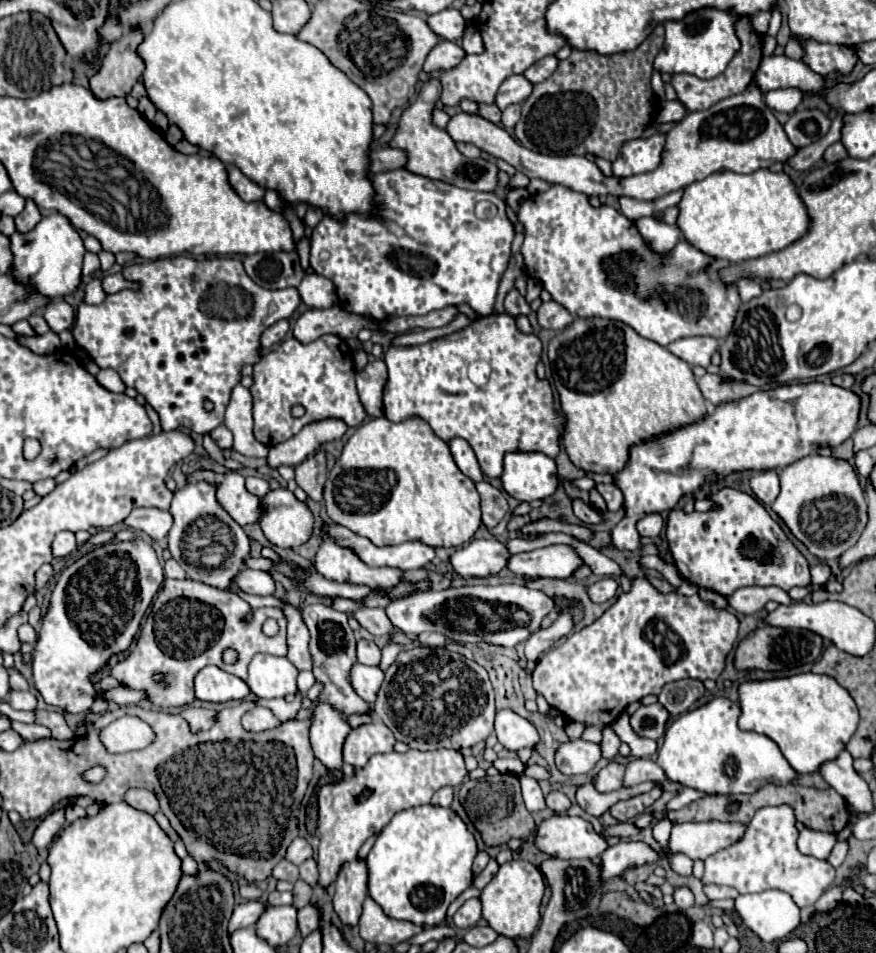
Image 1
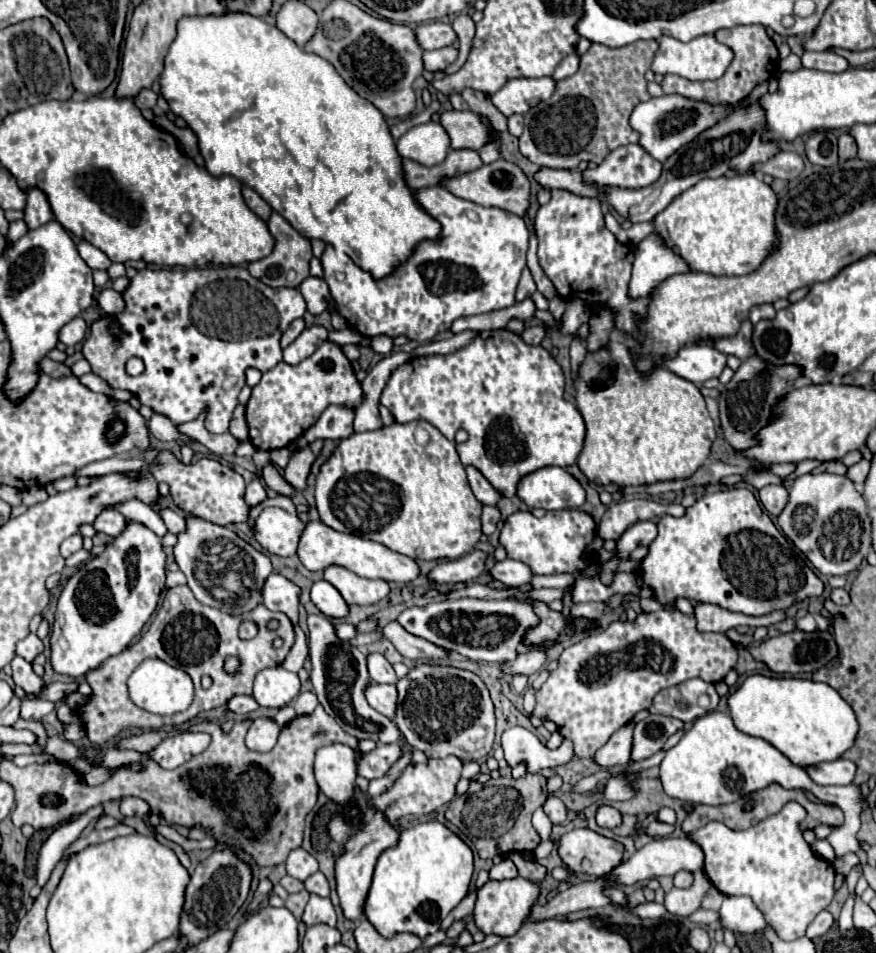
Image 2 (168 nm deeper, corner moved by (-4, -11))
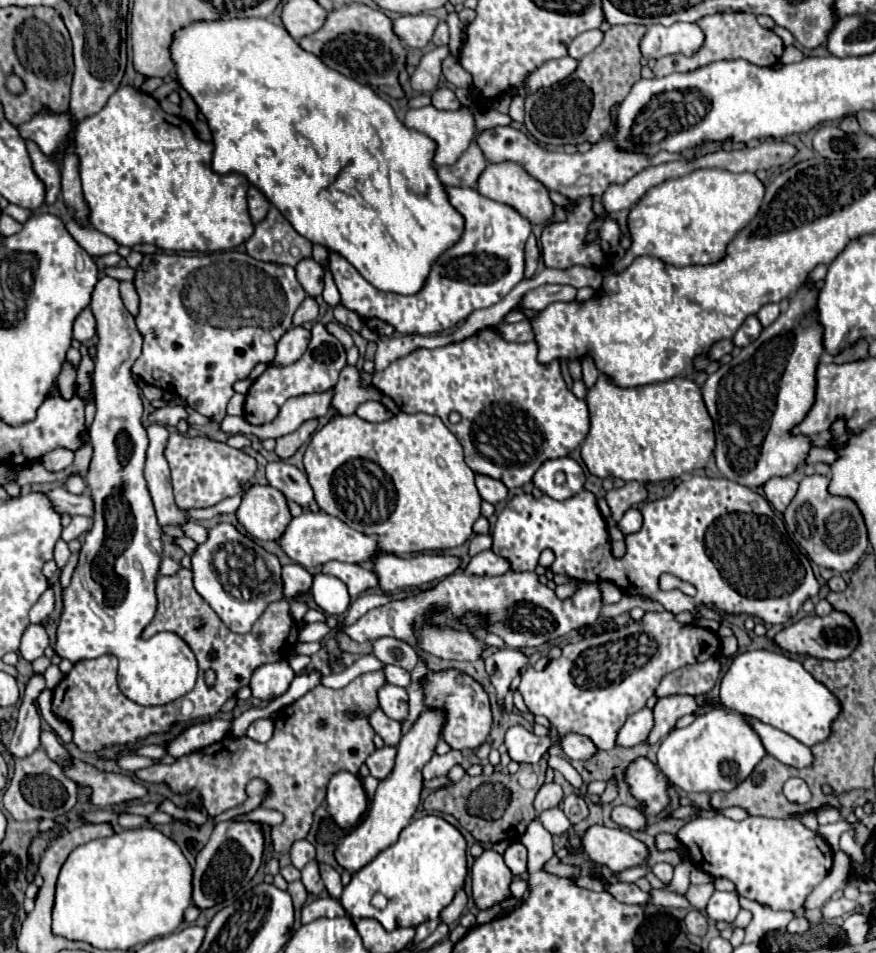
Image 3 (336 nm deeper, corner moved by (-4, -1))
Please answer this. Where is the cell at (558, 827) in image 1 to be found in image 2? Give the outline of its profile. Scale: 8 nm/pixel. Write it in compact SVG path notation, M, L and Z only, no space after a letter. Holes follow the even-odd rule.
M574 829L562 835L558 845L562 861L574 873L604 877L622 863L624 845L590 829Z

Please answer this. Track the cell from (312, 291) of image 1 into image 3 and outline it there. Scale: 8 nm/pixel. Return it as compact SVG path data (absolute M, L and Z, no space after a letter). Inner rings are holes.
M302 259L298 265L296 265L296 277L300 281L300 285L304 287L306 295L310 297L320 297L322 295L322 267L320 263L316 263L314 259Z

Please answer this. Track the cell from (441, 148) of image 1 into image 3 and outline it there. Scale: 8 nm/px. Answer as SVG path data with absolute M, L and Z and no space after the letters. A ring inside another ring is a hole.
M514 161L488 163L486 169L478 177L476 191L480 195L492 199L492 201L506 203L506 205L514 207L520 215L524 215L532 223L546 223L552 217L552 213L554 213L552 201L548 197L548 189L540 181L536 181L520 163L514 163Z

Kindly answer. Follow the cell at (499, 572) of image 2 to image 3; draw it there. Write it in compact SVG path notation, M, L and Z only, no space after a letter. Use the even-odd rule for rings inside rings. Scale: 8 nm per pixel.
M482 551L472 557L466 573L470 575L504 575L510 571L510 561L496 555L494 551Z

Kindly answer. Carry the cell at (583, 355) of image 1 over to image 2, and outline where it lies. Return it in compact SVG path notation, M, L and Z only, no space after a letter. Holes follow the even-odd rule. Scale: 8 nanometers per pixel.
M610 341L604 349L586 355L576 377L576 405L586 421L586 441L578 467L596 485L650 485L690 477L704 465L716 439L716 425L710 419L700 389L666 367L656 367L652 373L642 375L634 367L634 357L626 343Z

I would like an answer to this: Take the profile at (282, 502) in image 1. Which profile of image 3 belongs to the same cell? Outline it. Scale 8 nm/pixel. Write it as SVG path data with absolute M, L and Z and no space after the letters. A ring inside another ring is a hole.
M270 485L248 487L236 517L254 539L262 541L278 541L292 521L288 501L284 499L282 491L276 491Z

